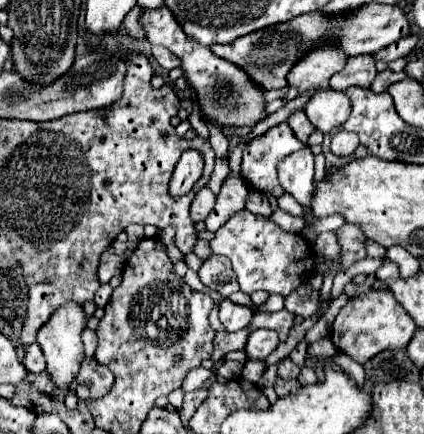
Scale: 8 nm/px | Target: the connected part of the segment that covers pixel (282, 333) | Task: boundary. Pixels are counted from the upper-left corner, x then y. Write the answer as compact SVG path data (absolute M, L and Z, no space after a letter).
M283 308L283 310L277 312L267 312L267 314L255 314L253 320L249 322L251 330L257 330L257 328L271 328L279 334L281 342L287 338L289 334L289 328L293 326L293 314Z

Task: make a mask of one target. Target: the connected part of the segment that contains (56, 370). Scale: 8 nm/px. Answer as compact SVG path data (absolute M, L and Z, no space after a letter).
M69 302L69 306L61 306L61 310L57 310L57 314L53 314L53 318L49 318L49 322L45 326L41 326L41 330L37 332L37 344L43 350L45 362L47 362L47 374L51 378L51 382L59 388L59 390L69 390L71 382L77 376L77 370L81 366L81 362L85 360L83 354L83 342L79 338L81 330L85 328L85 312L83 306L77 306L75 302Z

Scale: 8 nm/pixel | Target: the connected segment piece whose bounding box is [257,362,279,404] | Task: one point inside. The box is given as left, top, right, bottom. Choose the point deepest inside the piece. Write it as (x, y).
(267, 383)

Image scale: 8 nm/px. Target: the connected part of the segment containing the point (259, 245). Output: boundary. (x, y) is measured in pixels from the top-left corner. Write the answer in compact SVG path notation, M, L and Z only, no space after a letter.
M241 210L235 216L231 216L229 222L215 232L215 238L211 240L211 248L213 248L213 254L219 254L219 256L225 256L231 260L233 272L237 274L239 286L245 294L251 294L255 290L267 290L269 294L279 292L279 294L287 296L313 274L313 254L311 254L307 242L303 240L303 236L289 234L283 228L271 224L267 218L251 214L249 210Z

